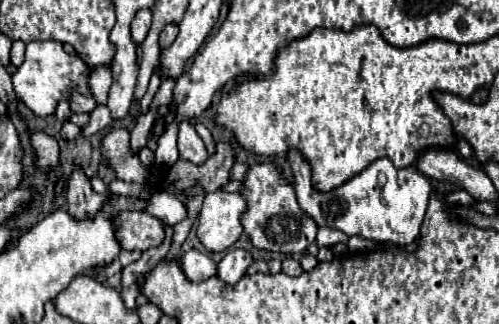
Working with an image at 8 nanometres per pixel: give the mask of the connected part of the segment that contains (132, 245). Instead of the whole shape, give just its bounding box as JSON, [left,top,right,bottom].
[117,212,165,252]

